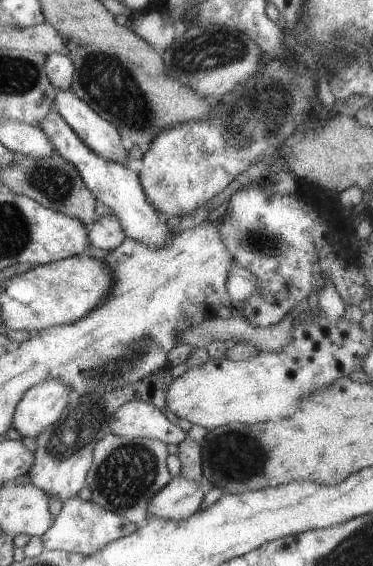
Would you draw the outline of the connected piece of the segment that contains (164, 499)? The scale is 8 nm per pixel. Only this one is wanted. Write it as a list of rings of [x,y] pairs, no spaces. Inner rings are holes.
[[[174,476],[148,502],[148,516],[158,516],[164,520],[186,519],[197,512],[209,485],[204,480],[188,480],[184,476]]]

